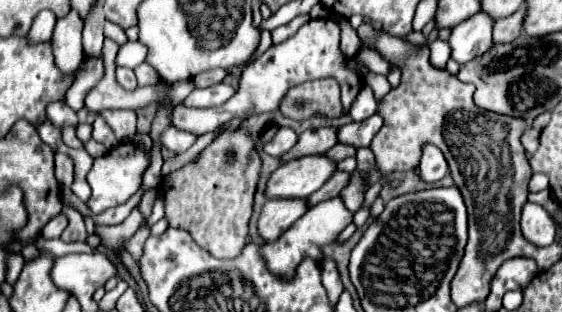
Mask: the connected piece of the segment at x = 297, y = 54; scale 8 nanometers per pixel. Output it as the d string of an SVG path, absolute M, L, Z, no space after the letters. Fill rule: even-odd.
M318 18L318 20L308 20L292 38L288 38L282 44L270 46L260 58L256 58L250 66L244 68L242 78L240 78L240 88L238 92L224 102L222 106L216 108L186 108L182 104L176 106L176 112L172 114L172 126L190 132L194 136L202 136L206 132L216 130L224 122L236 118L236 116L248 116L250 112L262 114L262 112L276 112L280 98L286 94L288 88L302 84L306 80L316 80L316 78L326 78L332 76L342 88L342 102L344 110L348 114L352 100L356 98L358 90L362 88L362 78L348 70L344 66L344 56L340 52L340 26L332 18Z

